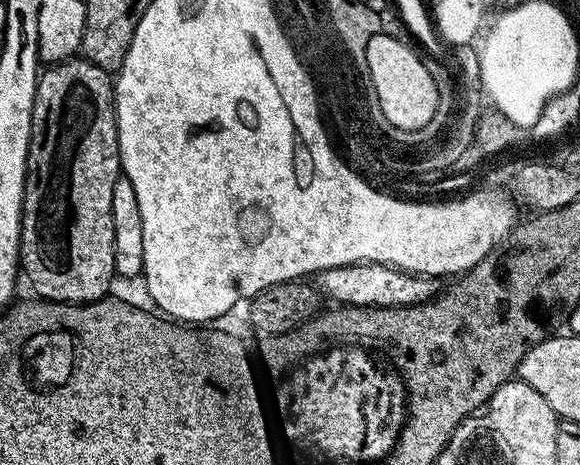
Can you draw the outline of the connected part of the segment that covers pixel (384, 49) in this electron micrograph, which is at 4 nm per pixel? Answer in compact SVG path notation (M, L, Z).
M383 33L375 35L370 45L366 45L366 63L370 65L374 93L378 93L378 105L386 113L386 121L406 133L425 130L435 120L438 105L434 77L430 77L423 58L416 53L413 48L402 45L402 41L394 41L394 37Z

